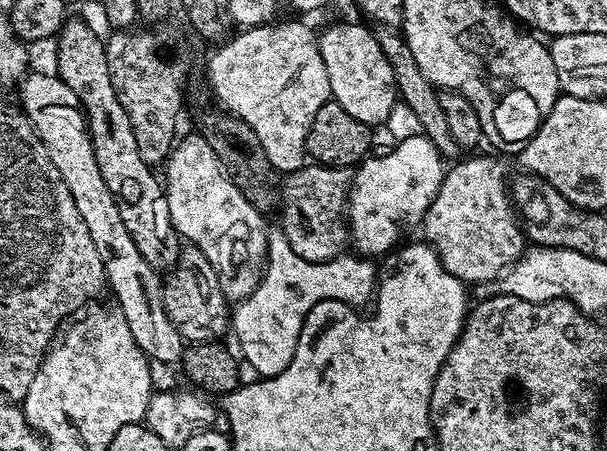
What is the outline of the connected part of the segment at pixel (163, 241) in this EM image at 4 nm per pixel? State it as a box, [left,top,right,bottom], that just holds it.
[55,20,183,271]

